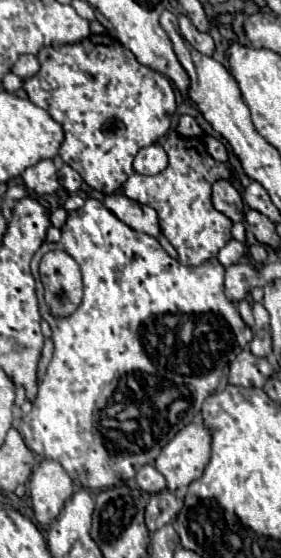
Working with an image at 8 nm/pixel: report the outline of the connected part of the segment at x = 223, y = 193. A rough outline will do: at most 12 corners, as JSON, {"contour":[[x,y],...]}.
{"contour":[[230,181],[212,187],[212,203],[230,221],[244,219],[242,197]]}

